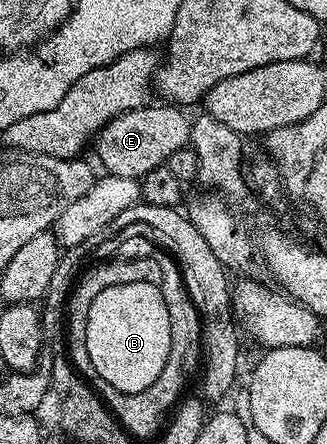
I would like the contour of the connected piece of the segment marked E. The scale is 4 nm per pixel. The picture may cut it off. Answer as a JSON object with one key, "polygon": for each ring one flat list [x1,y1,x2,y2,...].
{"polygon":[[144,105,109,121,97,136,99,159,103,162,102,170,109,175,142,180,153,169,164,166,177,149,188,146,191,142,192,120,179,105,151,107]]}

